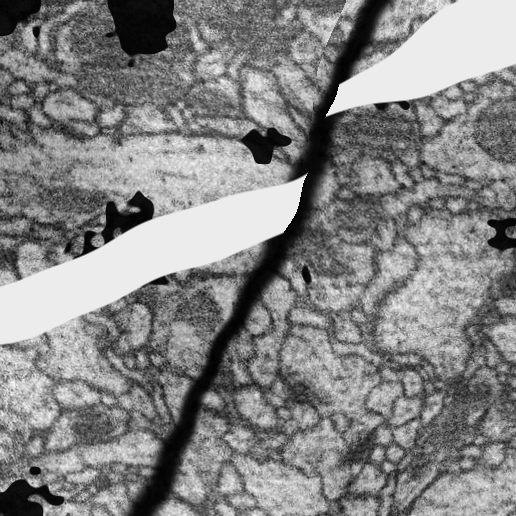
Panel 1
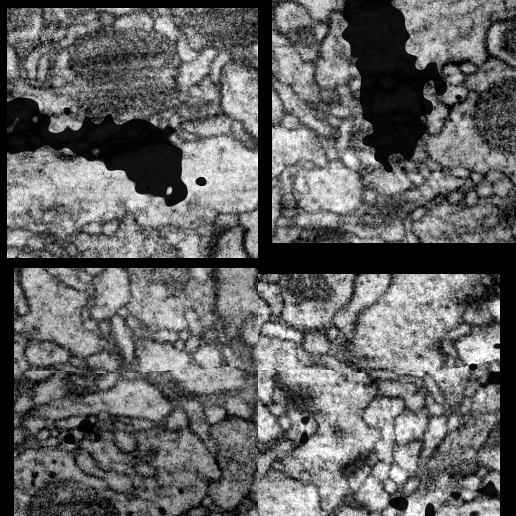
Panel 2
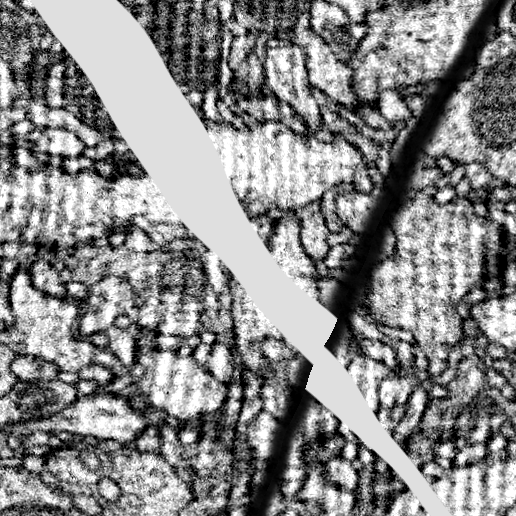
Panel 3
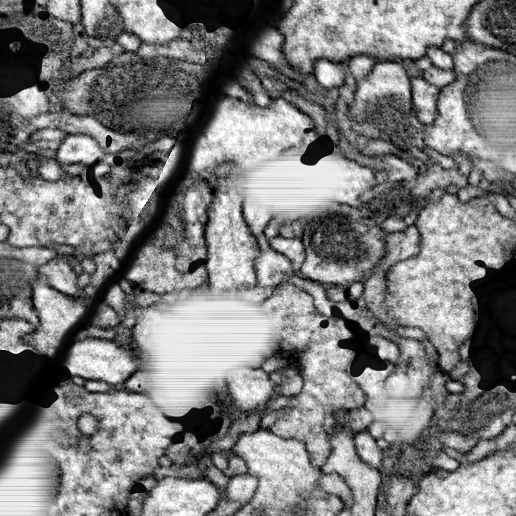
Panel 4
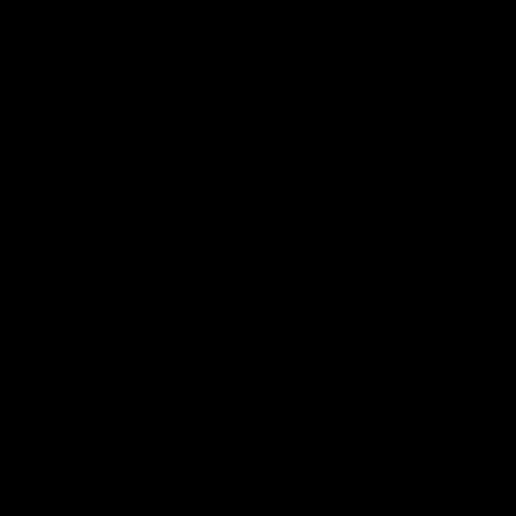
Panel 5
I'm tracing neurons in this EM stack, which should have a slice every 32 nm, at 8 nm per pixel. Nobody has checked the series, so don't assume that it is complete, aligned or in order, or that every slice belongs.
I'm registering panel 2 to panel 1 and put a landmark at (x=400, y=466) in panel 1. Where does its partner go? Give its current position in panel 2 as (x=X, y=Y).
(x=404, y=490)

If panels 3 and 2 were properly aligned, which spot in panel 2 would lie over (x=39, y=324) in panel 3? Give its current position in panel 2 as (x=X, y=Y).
(x=53, y=310)

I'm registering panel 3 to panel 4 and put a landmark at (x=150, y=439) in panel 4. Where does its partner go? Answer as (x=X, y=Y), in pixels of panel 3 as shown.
(x=165, y=502)

